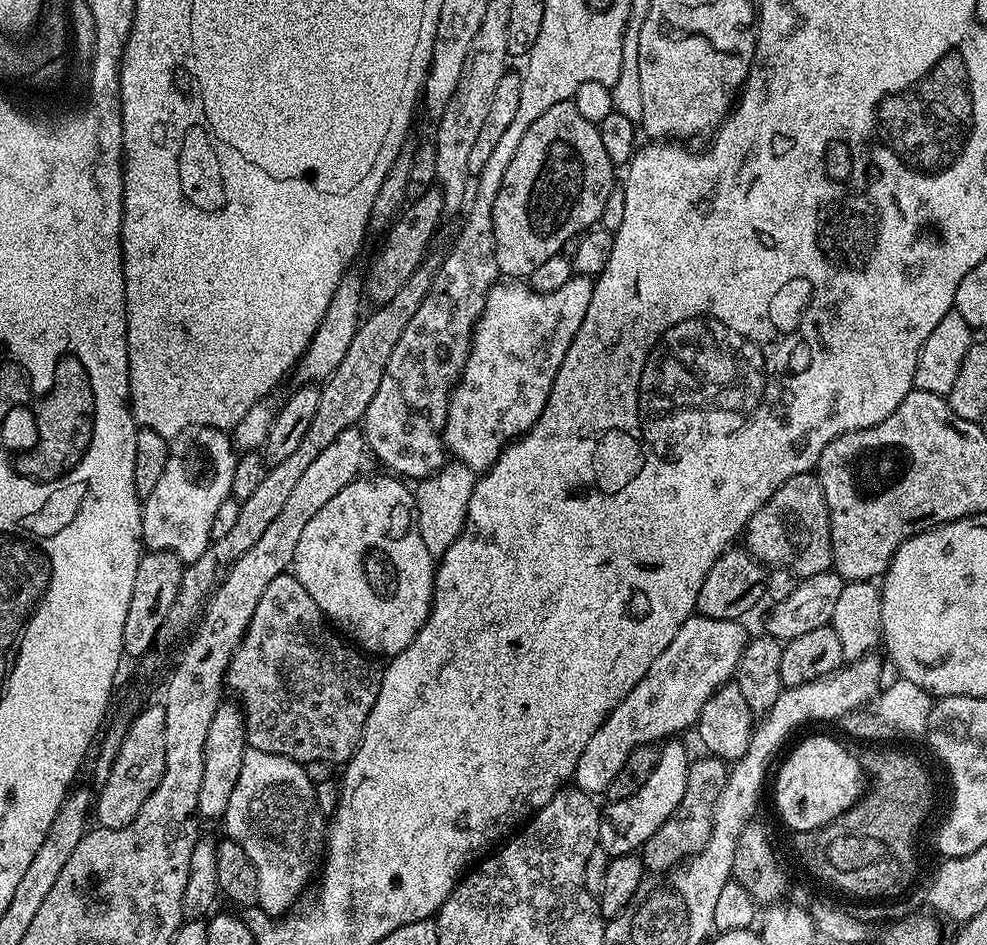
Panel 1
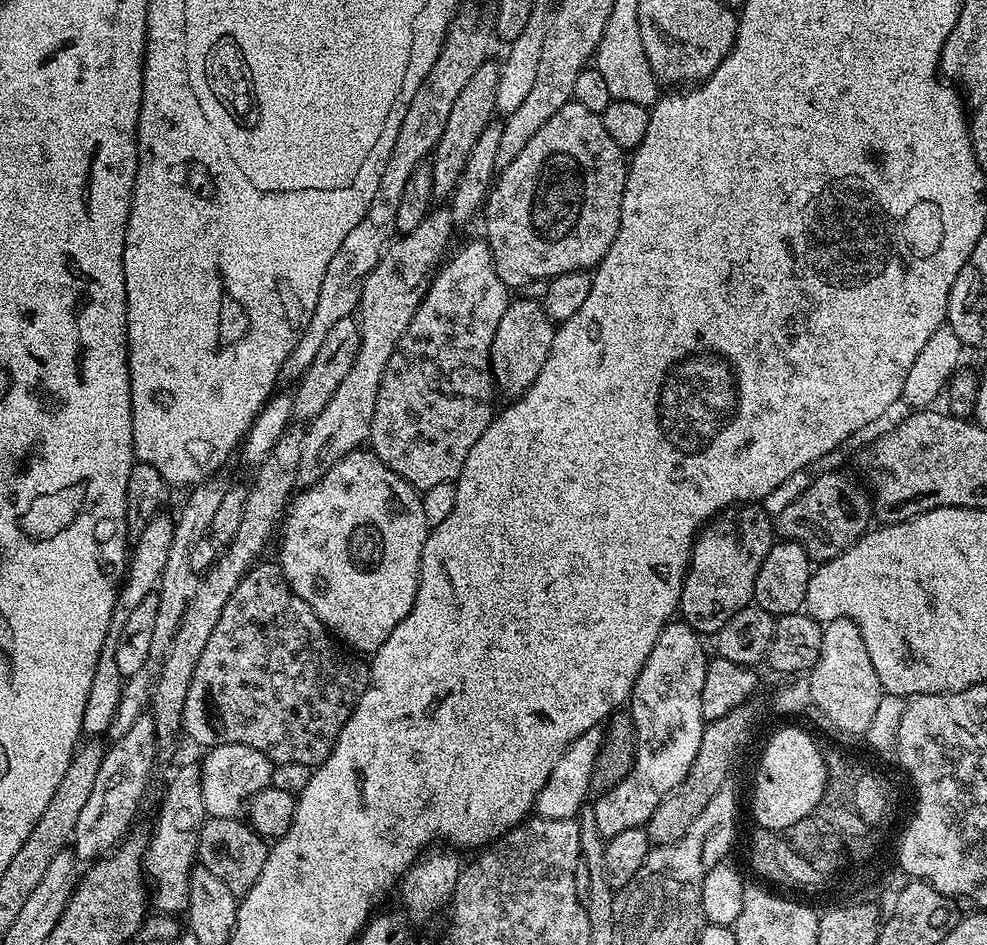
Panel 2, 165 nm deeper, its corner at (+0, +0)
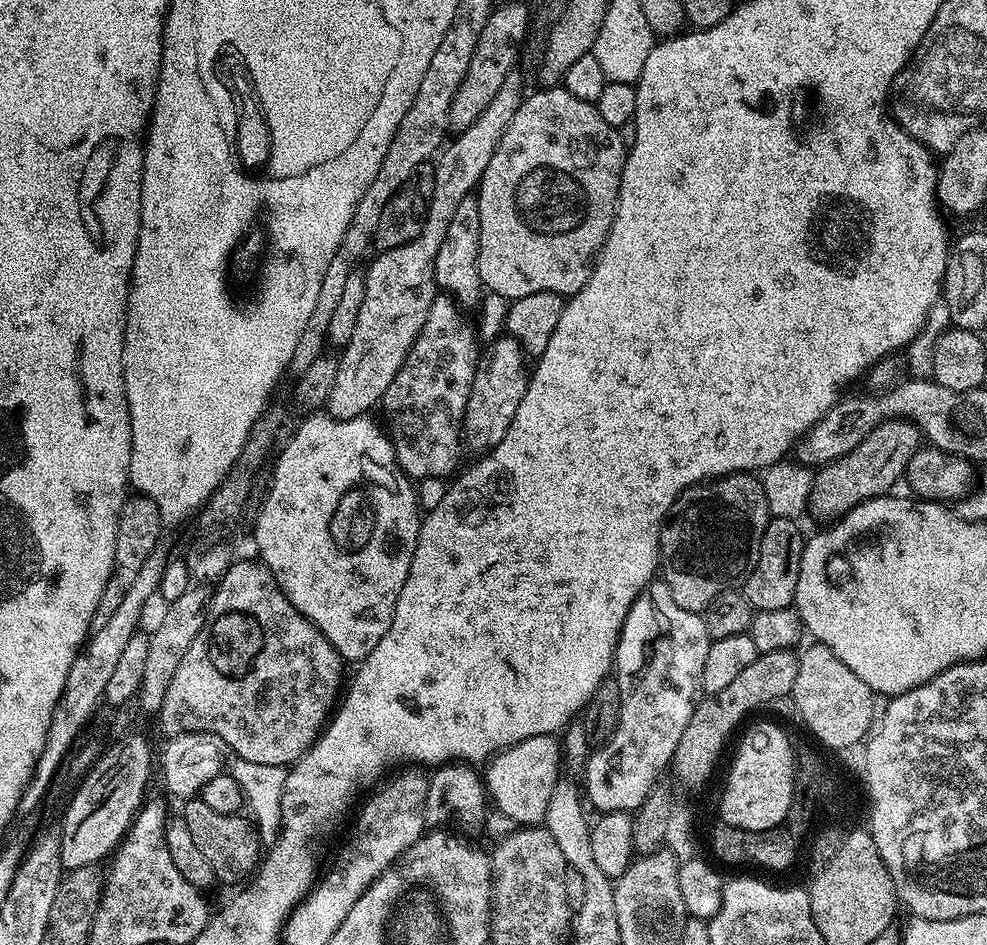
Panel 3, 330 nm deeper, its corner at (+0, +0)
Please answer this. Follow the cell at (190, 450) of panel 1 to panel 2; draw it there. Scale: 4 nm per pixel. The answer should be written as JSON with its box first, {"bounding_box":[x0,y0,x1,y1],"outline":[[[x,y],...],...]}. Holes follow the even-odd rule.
{"bounding_box":[83,514,174,738],"outline":[[[161,514],[147,524],[144,531],[140,532],[134,540],[134,545],[129,555],[128,567],[124,583],[117,593],[114,610],[111,611],[110,626],[107,627],[106,638],[103,639],[103,648],[99,654],[98,666],[95,667],[94,680],[87,695],[86,708],[83,711],[83,733],[90,738],[105,735],[117,712],[121,692],[124,690],[124,677],[118,670],[117,648],[119,639],[122,638],[123,627],[126,626],[132,611],[138,610],[143,598],[151,595],[159,585],[159,576],[166,566],[166,557],[170,550],[173,538],[174,522],[167,515]]]}

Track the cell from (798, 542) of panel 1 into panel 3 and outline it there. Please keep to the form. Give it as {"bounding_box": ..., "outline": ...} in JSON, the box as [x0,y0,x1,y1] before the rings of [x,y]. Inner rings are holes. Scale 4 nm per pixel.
{"bounding_box":[810,420,922,522],"outline":[[[888,420],[869,432],[854,450],[821,467],[814,477],[810,510],[824,522],[834,522],[852,512],[859,504],[889,495],[908,471],[908,464],[922,447],[922,433],[910,420]]]}

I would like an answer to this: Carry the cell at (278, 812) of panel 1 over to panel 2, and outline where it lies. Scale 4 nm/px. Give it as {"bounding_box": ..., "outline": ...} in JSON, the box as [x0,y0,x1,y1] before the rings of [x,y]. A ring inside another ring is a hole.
{"bounding_box":[199,744,272,817],"outline":[[[220,744],[217,748],[207,749],[205,756],[208,757],[204,764],[199,765],[199,769],[204,810],[209,817],[239,817],[245,811],[246,802],[272,784],[272,761],[266,754],[250,746]]]}

